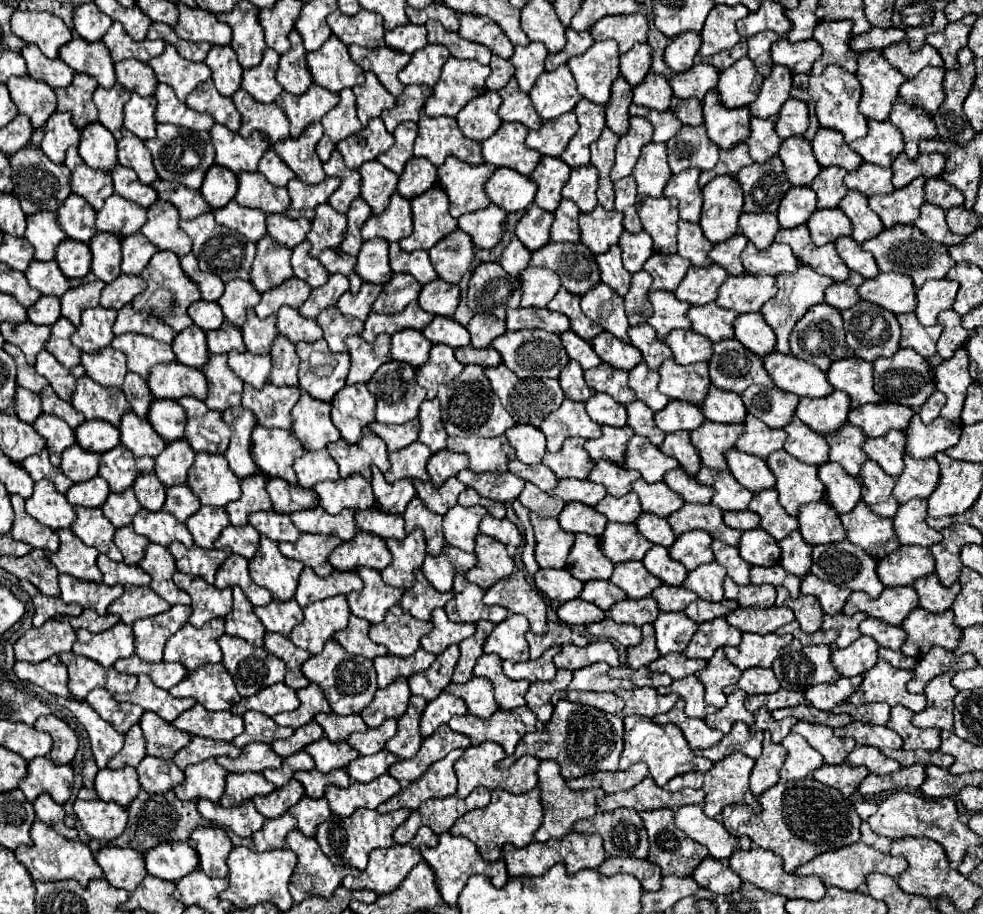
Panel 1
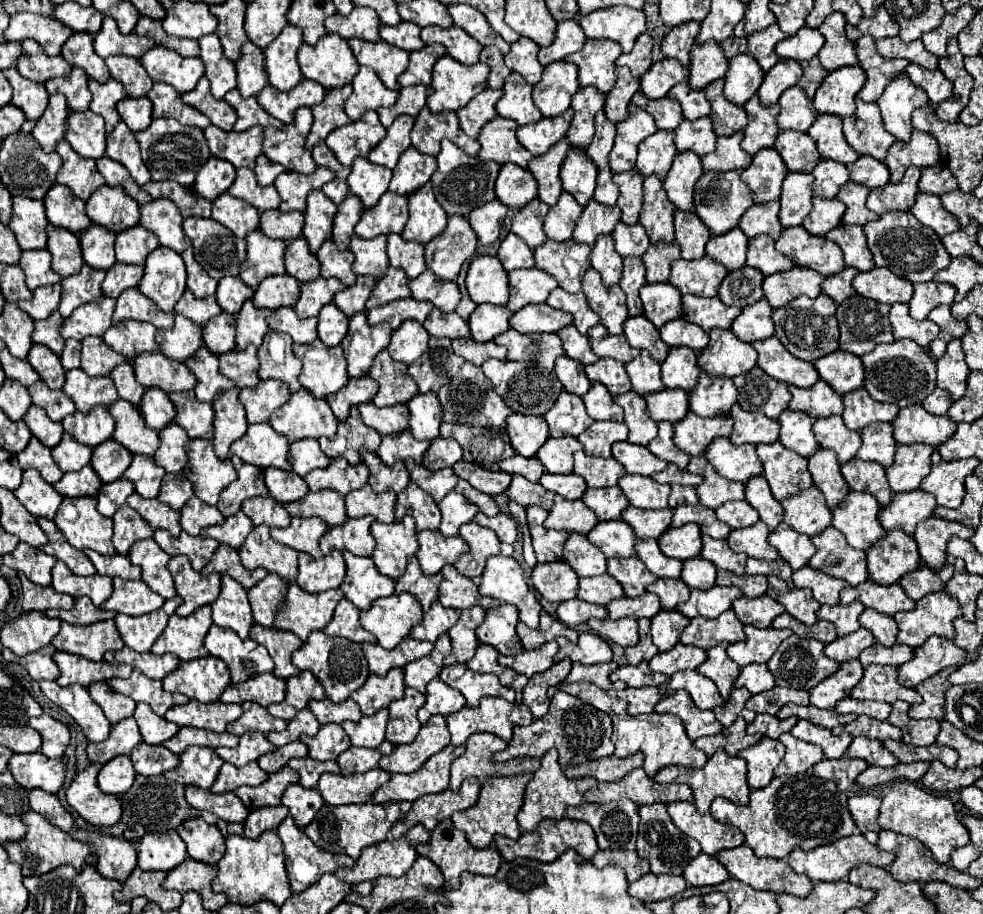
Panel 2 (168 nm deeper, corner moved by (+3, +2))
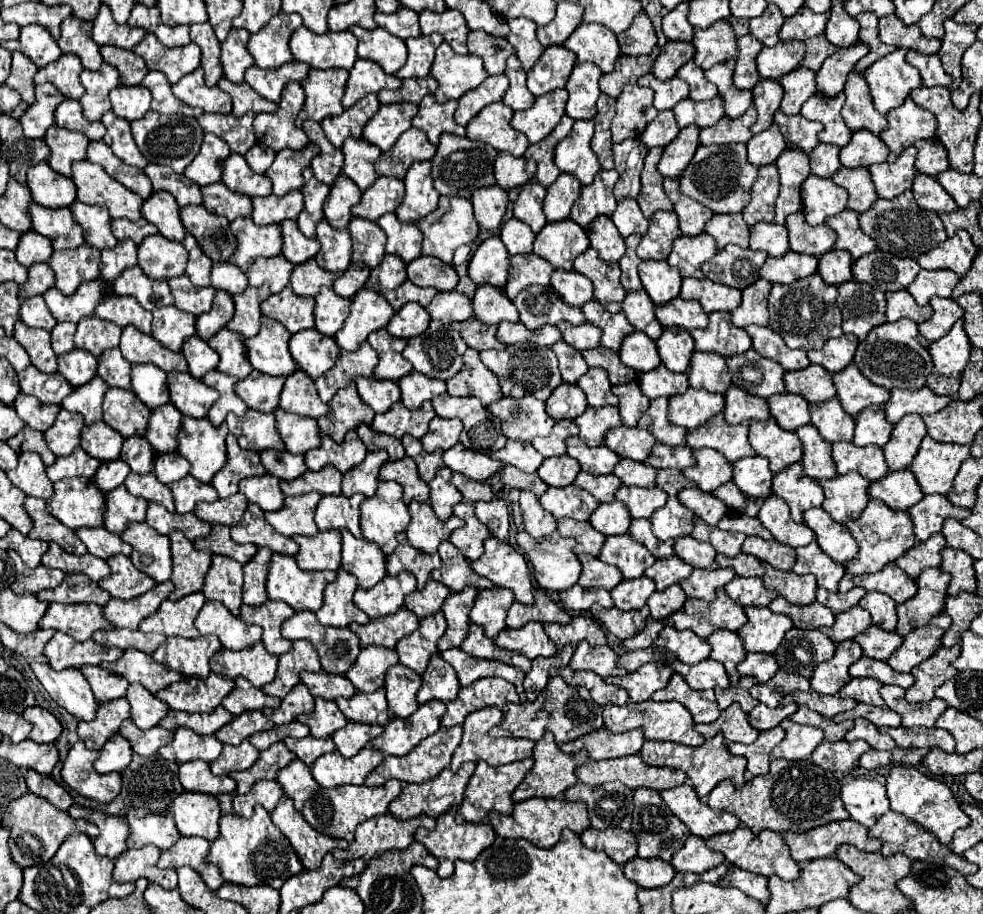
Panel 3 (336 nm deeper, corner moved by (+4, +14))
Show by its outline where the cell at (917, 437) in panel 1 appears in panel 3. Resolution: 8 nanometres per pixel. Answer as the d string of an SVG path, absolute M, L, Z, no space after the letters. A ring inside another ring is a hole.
M929 388L923 390L893 390L891 400L885 404L885 414L891 424L897 424L905 414L931 416L951 404L951 396L937 396Z

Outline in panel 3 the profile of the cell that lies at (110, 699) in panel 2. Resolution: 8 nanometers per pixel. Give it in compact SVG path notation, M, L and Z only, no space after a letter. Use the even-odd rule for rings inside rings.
M81 666L81 672L89 680L97 702L111 702L127 694L129 682L109 670L103 670L101 666Z

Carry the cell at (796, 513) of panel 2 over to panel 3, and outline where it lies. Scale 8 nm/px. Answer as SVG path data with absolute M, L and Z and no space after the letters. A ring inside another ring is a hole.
M799 462L783 470L783 474L773 476L773 492L789 504L791 518L795 522L803 522L805 510L819 508L825 500L821 484L813 478L807 478Z

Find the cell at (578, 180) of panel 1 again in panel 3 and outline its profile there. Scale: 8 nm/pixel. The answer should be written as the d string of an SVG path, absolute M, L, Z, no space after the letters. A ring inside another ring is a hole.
M577 120L567 138L563 138L555 148L555 164L561 172L573 174L581 186L593 182L595 174L601 170L595 152L591 150L593 120Z

